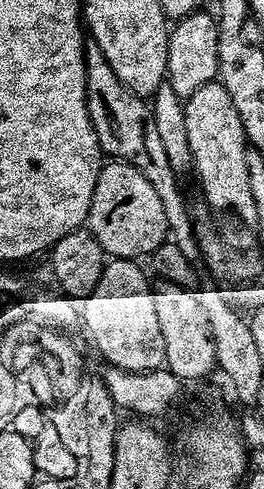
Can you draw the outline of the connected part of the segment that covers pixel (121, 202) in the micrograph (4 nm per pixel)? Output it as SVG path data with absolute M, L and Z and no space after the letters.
M109 162L102 167L99 178L95 182L95 194L91 198L87 227L89 231L92 232L95 239L101 243L102 250L113 258L142 258L141 256L148 257L154 250L156 250L156 248L158 248L160 244L166 243L167 233L169 231L167 219L164 218L163 205L161 202L159 202L159 197L157 194L155 194L154 187L147 182L146 178L139 172L139 170L132 168L131 165L124 162Z

